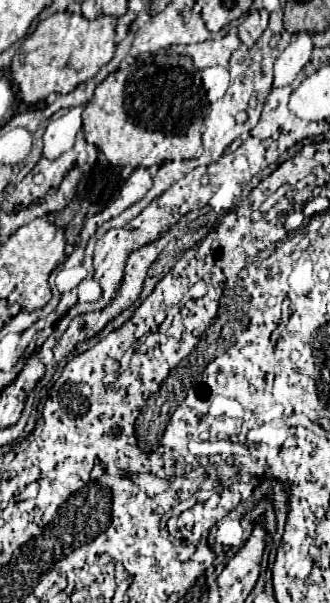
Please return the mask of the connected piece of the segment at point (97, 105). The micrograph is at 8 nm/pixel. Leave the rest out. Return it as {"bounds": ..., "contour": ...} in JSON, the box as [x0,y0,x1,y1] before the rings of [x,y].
{"bounds":[83,55,209,167],"contour":[[[143,55],[133,65],[117,69],[97,85],[91,101],[83,109],[83,131],[87,143],[95,145],[115,167],[153,167],[165,161],[197,159],[203,155],[201,125],[209,107],[205,89],[189,57],[173,55]]]}

